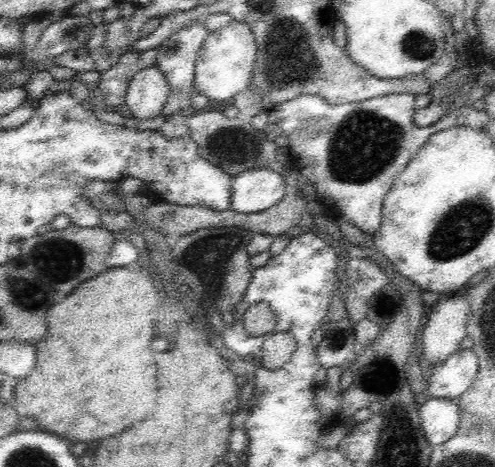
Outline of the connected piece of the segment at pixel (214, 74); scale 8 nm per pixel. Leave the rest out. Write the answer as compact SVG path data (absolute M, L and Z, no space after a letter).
M232 19L229 24L219 30L209 31L203 40L194 74L194 89L196 94L206 96L215 104L216 100L228 100L240 94L250 84L256 54L256 37L252 27L244 21Z

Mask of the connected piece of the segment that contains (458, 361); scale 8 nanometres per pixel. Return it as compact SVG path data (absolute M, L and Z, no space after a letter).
M472 348L458 349L454 352L450 359L443 364L432 367L432 375L428 378L427 389L428 394L432 398L448 399L458 403L462 394L470 388L471 384L476 380L479 370L479 361L476 352Z

